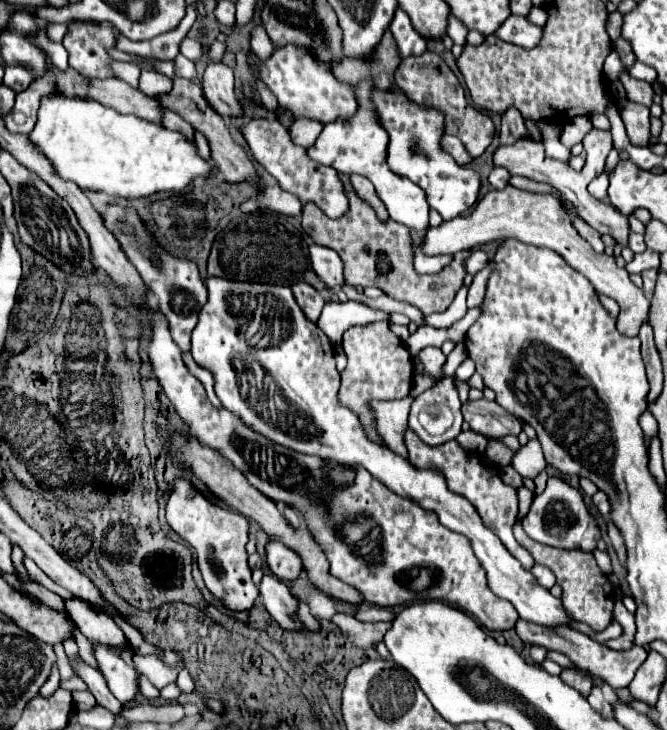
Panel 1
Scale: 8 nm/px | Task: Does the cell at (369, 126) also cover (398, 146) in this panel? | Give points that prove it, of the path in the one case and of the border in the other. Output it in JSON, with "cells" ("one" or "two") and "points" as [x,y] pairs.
{"cells":"two","points":[[374,108],[377,114],[377,119],[380,119],[380,124],[382,124],[385,133],[388,133],[389,136],[387,154],[385,157],[387,162]]}

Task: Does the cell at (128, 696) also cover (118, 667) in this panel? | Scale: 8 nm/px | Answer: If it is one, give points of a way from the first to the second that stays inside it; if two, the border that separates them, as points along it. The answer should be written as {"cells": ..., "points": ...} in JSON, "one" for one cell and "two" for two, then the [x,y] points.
{"cells":"one","points":[[122,681]]}

